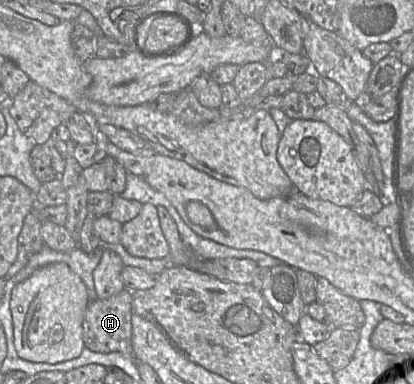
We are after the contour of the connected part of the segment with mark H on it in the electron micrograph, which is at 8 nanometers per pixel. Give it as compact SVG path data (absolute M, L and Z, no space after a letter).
M128 288L108 299L90 301L82 324L85 347L94 352L120 352L125 357L134 358L131 318L132 291Z

